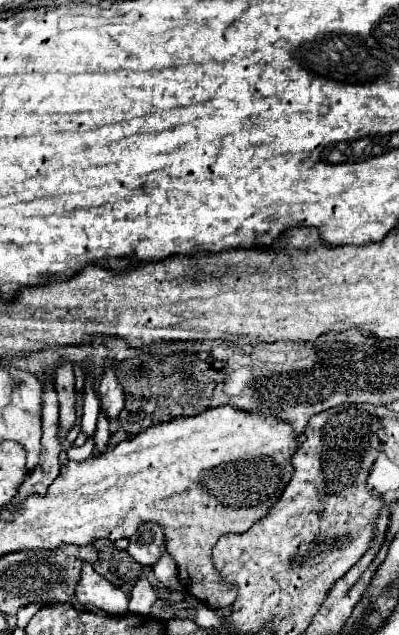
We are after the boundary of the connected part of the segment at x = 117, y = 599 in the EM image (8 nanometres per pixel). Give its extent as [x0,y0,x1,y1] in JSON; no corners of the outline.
[76,562,128,614]

